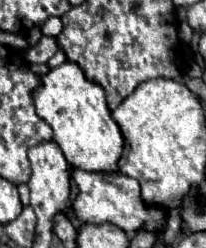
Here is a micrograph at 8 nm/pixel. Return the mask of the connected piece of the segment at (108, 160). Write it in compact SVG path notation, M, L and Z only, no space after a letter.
M69 61L41 75L41 81L41 87L33 93L35 107L39 117L51 125L53 141L61 147L65 159L75 169L119 173L117 161L123 153L123 135L111 117L103 87L87 81L79 65Z

